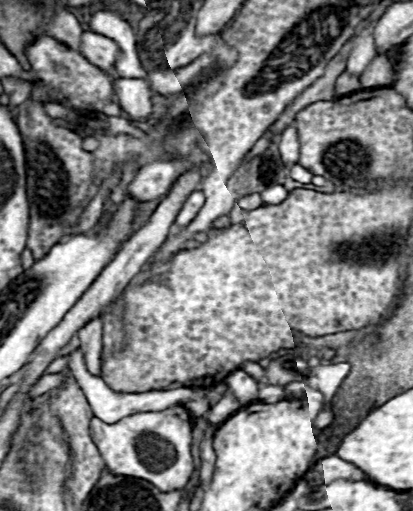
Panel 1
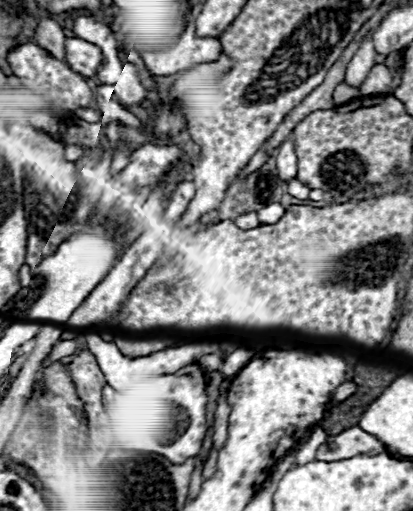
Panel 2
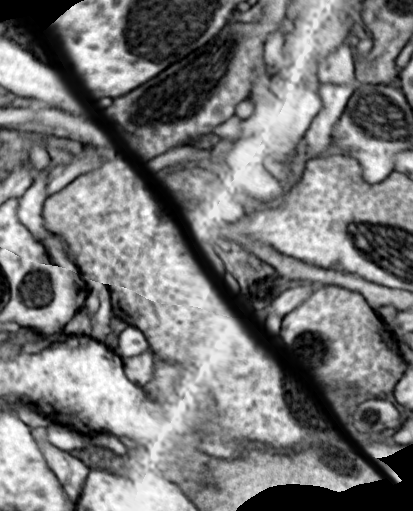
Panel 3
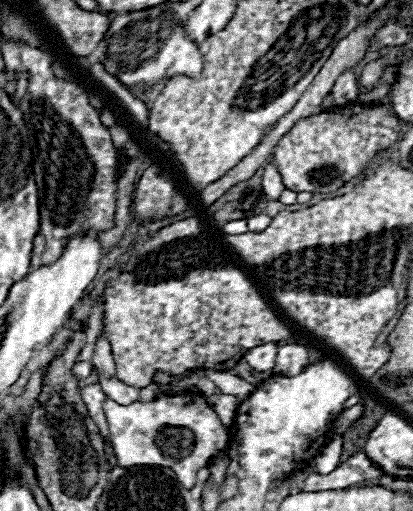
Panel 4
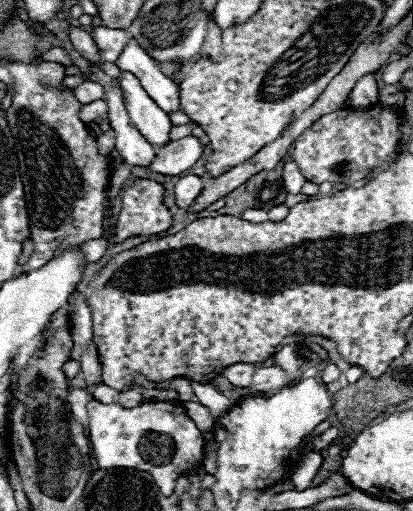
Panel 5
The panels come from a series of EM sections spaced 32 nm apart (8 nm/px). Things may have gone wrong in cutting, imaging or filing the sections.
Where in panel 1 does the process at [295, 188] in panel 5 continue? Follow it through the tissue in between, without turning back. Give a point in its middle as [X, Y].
[289, 145]

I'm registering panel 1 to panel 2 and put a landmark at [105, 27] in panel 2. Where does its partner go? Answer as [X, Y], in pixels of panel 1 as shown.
[124, 23]

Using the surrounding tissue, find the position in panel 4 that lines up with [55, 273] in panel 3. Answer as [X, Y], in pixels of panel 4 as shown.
[164, 417]

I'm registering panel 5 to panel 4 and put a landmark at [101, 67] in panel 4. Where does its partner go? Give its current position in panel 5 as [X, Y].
[134, 43]

